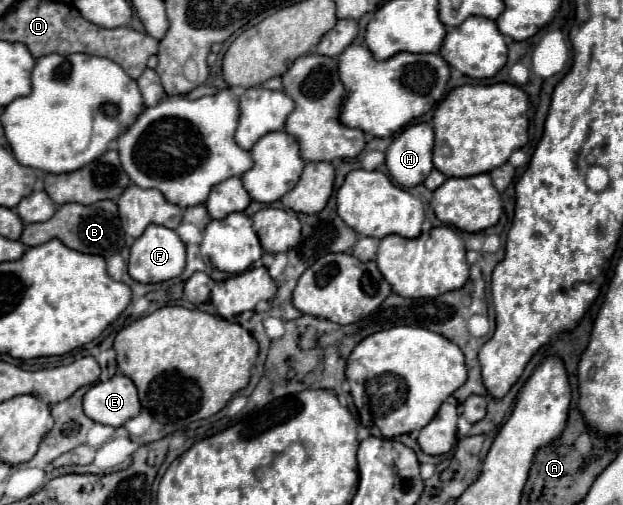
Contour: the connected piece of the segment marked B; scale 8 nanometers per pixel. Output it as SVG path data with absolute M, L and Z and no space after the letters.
M113 200L95 202L89 206L63 204L55 212L53 218L49 218L47 222L39 222L39 224L27 224L21 234L21 242L25 246L39 246L53 238L59 238L65 246L69 246L77 252L83 252L83 254L99 254L103 258L109 258L109 256L121 252L121 248L125 246L125 232L121 228L117 204Z

